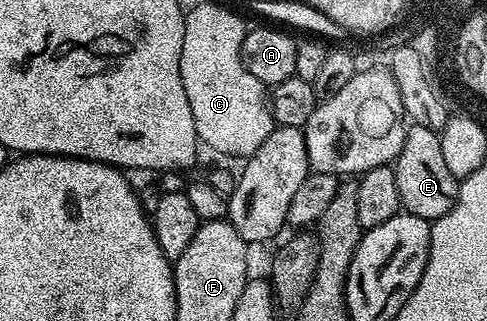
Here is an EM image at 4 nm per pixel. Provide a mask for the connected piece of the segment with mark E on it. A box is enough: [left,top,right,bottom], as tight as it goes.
[392,123,459,221]

